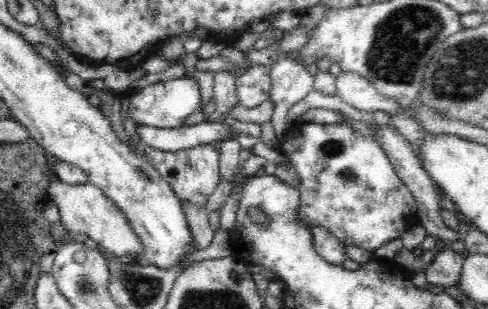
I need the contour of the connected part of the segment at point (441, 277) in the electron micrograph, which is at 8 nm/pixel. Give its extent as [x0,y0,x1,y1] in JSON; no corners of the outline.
[426,244,465,287]

